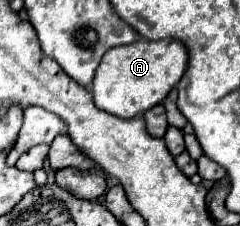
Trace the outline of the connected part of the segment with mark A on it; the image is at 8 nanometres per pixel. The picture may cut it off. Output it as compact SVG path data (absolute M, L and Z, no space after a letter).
M136 40L126 46L114 46L104 56L96 68L92 80L92 96L98 108L110 112L118 118L134 118L144 114L152 106L160 104L166 94L178 84L188 66L188 54L182 42L166 40Z

